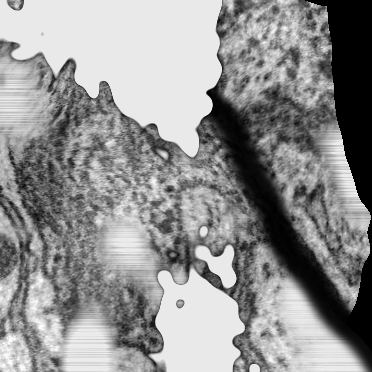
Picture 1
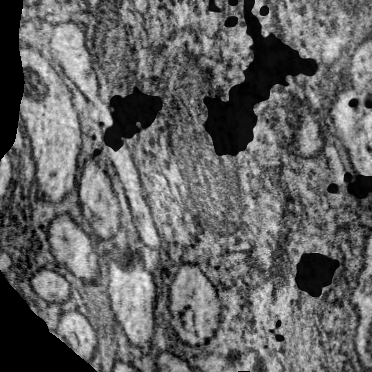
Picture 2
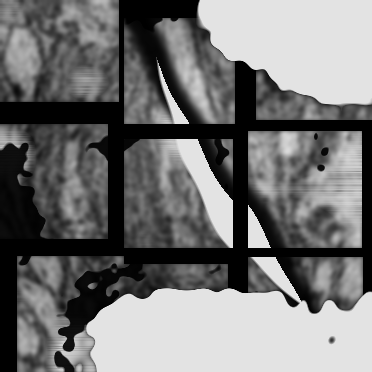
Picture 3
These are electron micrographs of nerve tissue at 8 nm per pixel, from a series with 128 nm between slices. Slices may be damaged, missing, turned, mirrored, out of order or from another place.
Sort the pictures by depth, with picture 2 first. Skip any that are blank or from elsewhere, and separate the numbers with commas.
2, 3, 1

